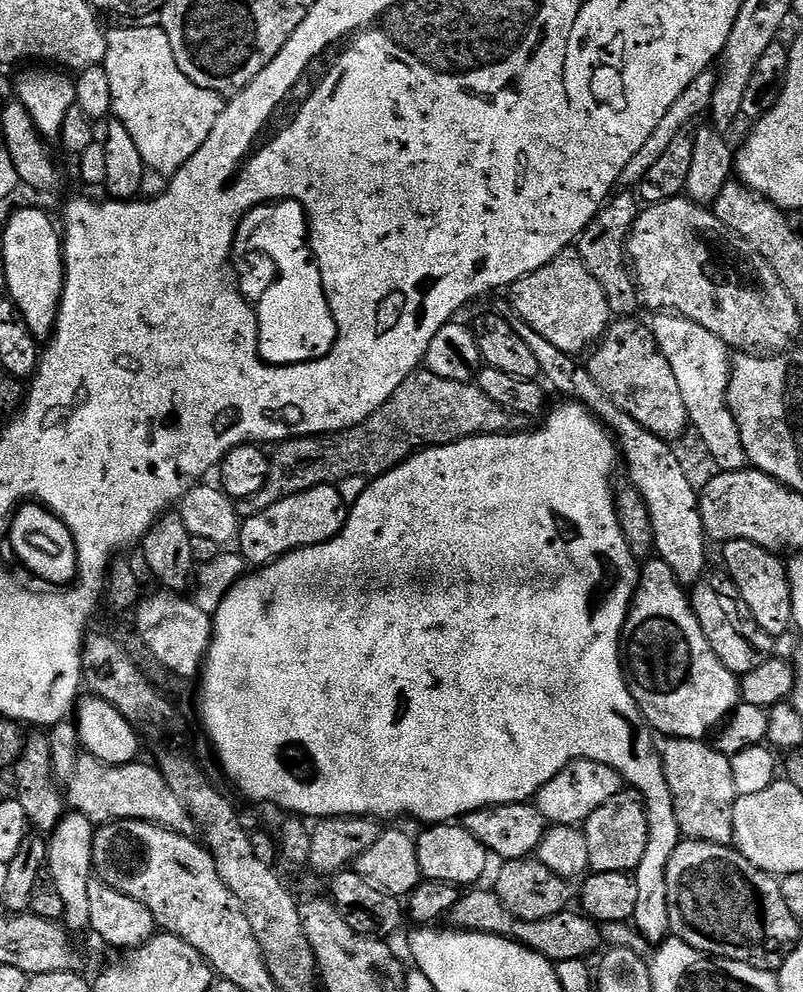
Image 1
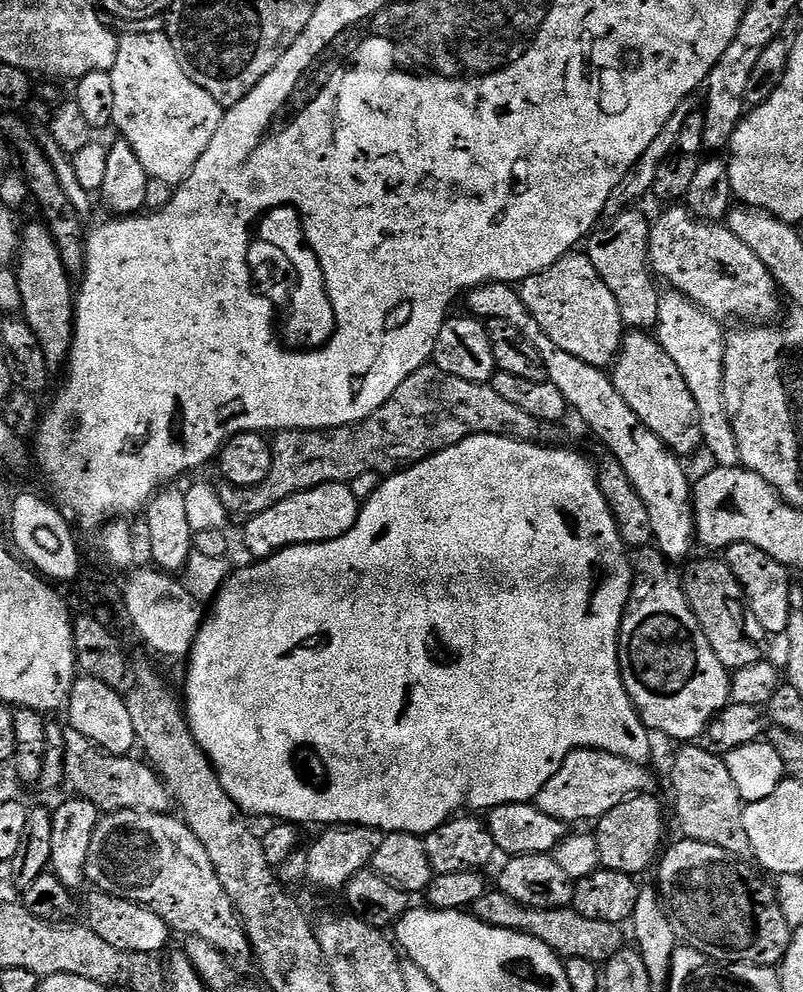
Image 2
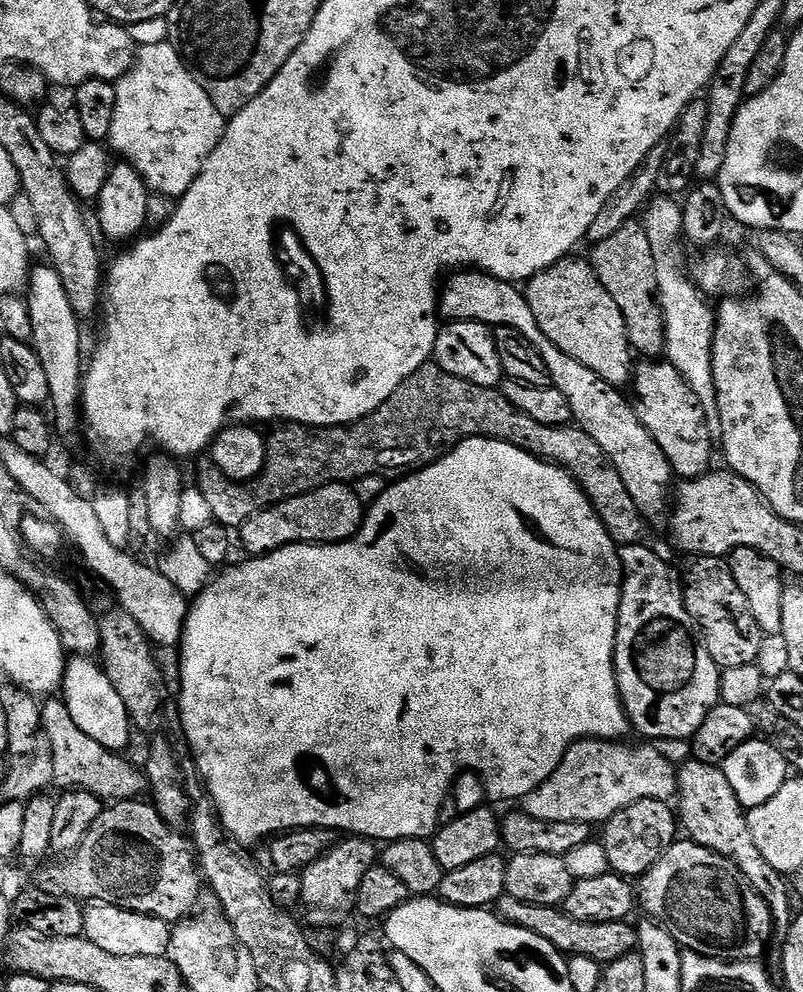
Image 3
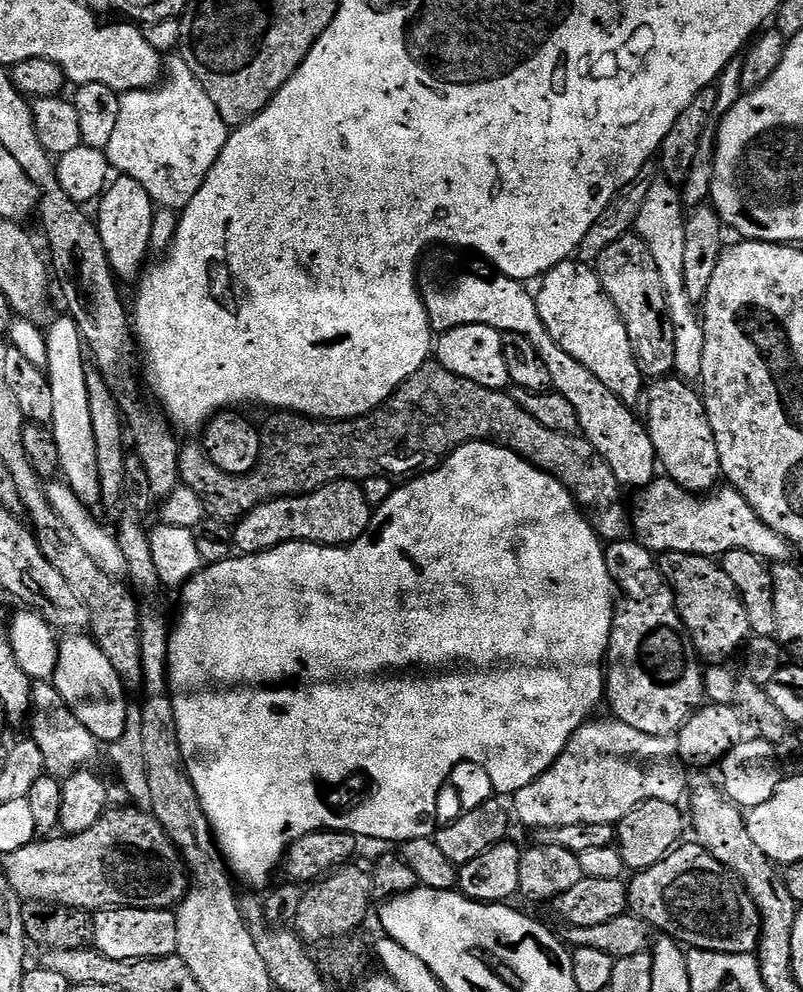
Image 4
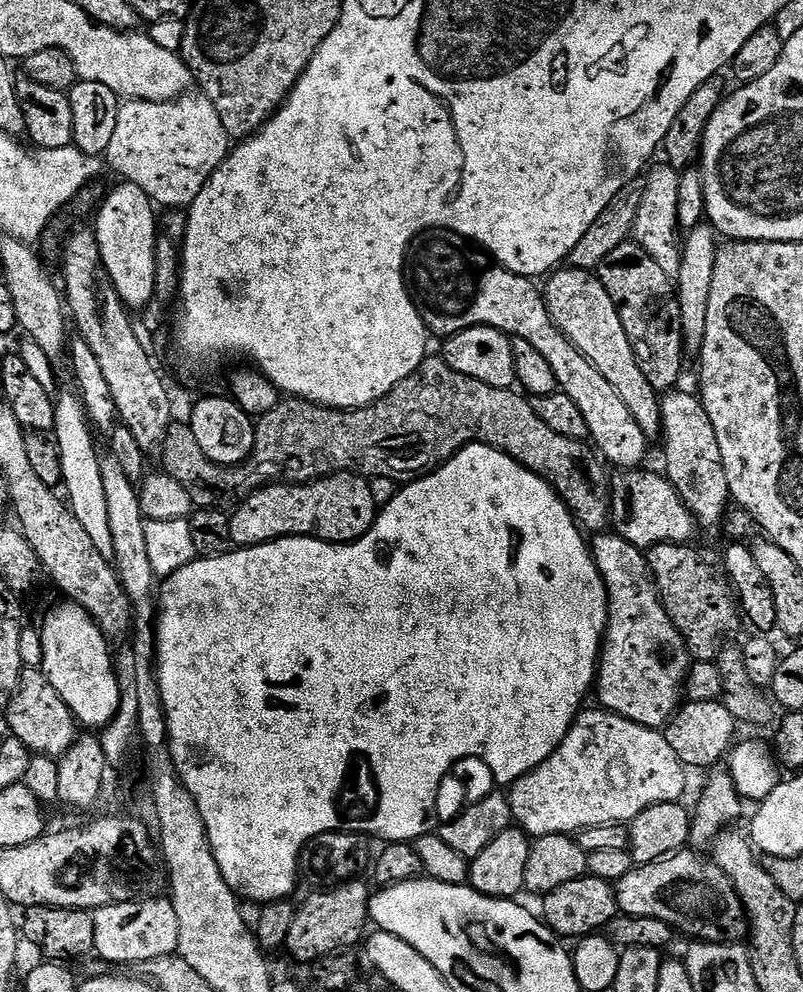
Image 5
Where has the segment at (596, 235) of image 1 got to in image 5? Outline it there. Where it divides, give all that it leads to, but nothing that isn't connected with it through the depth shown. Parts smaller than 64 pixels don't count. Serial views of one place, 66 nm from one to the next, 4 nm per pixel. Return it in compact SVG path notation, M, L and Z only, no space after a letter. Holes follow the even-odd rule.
M629 242L618 246L618 250L613 250L601 262L598 275L602 286L606 286L610 298L614 298L614 306L622 318L622 326L626 326L626 338L630 338L630 346L634 346L638 366L642 366L642 374L646 374L646 378L650 378L650 386L654 386L661 394L675 389L679 385L676 383L680 380L680 371L684 368L686 351L677 289L666 274L666 270L662 270L662 266L658 266L658 262L654 262L654 258L650 258L650 254L646 254L646 250L642 250L642 246Z

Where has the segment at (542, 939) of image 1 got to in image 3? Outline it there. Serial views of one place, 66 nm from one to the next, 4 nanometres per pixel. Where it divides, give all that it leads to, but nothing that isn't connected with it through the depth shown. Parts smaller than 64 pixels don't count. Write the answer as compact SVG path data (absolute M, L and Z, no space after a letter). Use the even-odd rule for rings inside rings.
M503 895L494 905L495 911L508 920L511 924L518 924L523 928L534 930L542 934L548 942L558 951L571 958L573 956L586 956L594 958L601 966L612 964L618 958L637 951L638 928L628 920L618 922L582 922L565 912L563 907L534 906L530 902L518 902L518 898Z

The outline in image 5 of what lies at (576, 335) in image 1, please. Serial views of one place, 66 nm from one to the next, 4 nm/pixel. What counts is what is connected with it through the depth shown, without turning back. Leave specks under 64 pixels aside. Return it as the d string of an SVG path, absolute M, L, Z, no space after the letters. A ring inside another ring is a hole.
M561 267L547 277L543 285L544 301L548 304L550 318L559 328L560 333L581 354L588 359L618 390L618 398L626 402L626 410L634 414L634 422L642 426L642 434L650 442L656 442L663 437L661 393L654 386L650 386L650 378L642 374L642 366L638 366L638 358L634 354L634 346L630 346L630 338L626 338L626 326L622 326L622 318L614 306L614 298L602 286L599 275L586 268Z

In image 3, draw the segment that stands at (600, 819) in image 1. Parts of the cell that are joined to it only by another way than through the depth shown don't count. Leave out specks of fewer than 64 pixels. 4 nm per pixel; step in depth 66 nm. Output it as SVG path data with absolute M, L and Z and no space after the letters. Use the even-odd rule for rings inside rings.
M639 800L626 810L618 810L602 825L602 843L610 858L610 869L618 876L639 878L658 862L658 858L678 839L678 816L666 800Z

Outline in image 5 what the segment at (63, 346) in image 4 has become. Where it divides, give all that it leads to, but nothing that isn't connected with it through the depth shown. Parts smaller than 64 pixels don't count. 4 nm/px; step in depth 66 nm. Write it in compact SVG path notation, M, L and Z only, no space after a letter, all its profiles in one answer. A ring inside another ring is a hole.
M72 389L63 390L57 395L55 406L55 426L53 428L54 439L59 446L59 454L62 458L62 470L64 490L67 490L66 495L68 505L71 508L78 522L85 527L86 534L90 534L90 539L94 541L94 547L98 550L98 554L102 554L102 558L115 561L116 554L114 552L114 537L110 534L110 518L109 510L106 503L106 490L103 489L102 472L101 472L101 453L97 450L94 442L94 432L89 422L88 413L86 412L82 398Z

